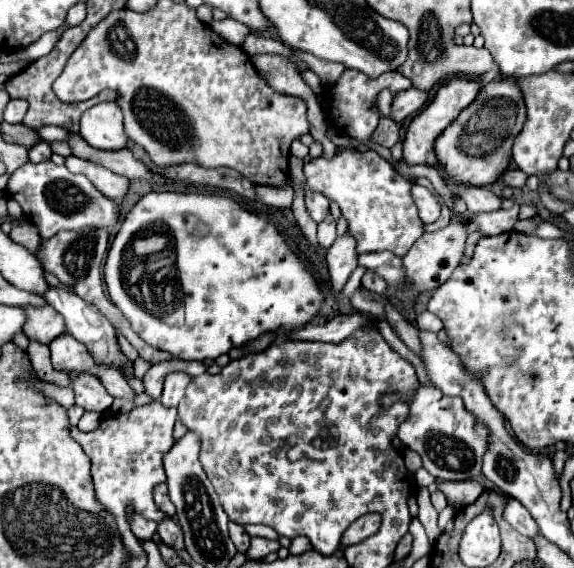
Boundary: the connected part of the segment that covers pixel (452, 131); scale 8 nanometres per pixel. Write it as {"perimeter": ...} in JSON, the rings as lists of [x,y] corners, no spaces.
{"perimeter":[[[499,77],[485,83],[477,99],[435,141],[435,153],[439,163],[445,165],[445,175],[453,181],[479,187],[495,183],[509,167],[513,139],[521,133],[525,121],[527,109],[517,79]]]}

